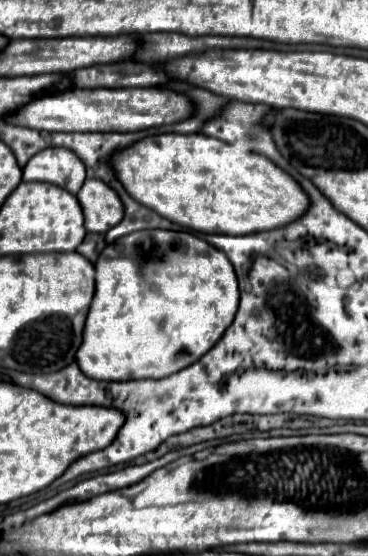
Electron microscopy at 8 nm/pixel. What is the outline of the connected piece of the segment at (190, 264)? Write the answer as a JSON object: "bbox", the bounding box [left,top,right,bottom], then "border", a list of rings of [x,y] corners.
{"bbox":[77,230,239,380],"border":[[[141,230],[141,232],[131,232],[117,242],[109,244],[99,260],[93,264],[95,268],[95,290],[93,290],[93,302],[89,308],[89,316],[85,322],[85,332],[83,332],[83,344],[77,350],[77,362],[79,368],[83,370],[85,376],[95,378],[95,380],[141,380],[141,378],[165,378],[171,376],[193,362],[197,362],[207,350],[211,350],[217,340],[223,336],[225,328],[233,322],[237,306],[239,306],[239,286],[237,286],[237,276],[233,270],[233,264],[227,260],[227,256],[205,242],[203,238],[197,238],[189,232],[175,232],[175,230]]]}

